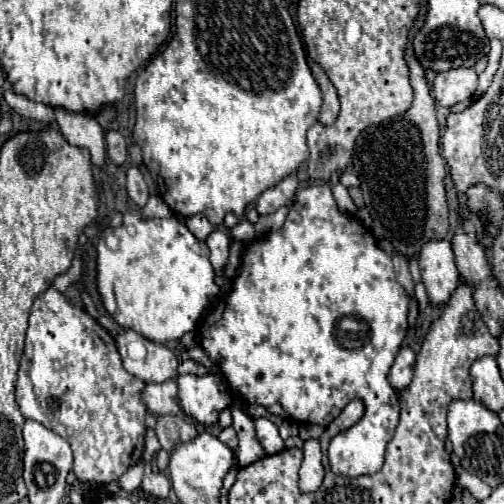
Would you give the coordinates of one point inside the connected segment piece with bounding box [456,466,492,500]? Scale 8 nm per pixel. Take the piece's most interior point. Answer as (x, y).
(480, 490)

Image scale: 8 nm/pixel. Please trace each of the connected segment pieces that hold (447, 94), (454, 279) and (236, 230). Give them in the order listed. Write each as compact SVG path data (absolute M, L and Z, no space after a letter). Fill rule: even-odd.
M452 68L440 72L432 84L432 96L442 106L454 106L470 98L478 88L478 74L474 68Z
M448 240L428 242L428 246L424 246L424 250L420 252L418 264L430 304L432 306L446 304L460 280L450 242Z
M240 220L232 230L230 230L232 240L240 240L240 242L252 242L256 238L254 234L254 226L248 220Z

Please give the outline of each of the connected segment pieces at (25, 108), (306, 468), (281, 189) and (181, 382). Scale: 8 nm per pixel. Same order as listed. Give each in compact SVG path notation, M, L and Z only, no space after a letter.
M12 89L6 90L3 97L9 107L23 118L40 122L52 122L54 120L52 107L48 105L32 102L26 97L14 93Z
M306 440L304 442L304 462L300 468L300 490L304 492L318 490L324 478L324 468L320 464L320 458L322 458L320 440Z
M296 174L286 176L278 186L274 186L274 188L270 188L270 190L266 190L266 192L260 194L260 198L256 202L256 212L260 216L266 216L266 214L276 212L282 206L290 206L292 200L294 200L296 188L298 188Z
M220 374L178 376L178 400L186 416L210 426L218 422L218 414L230 404L230 390Z

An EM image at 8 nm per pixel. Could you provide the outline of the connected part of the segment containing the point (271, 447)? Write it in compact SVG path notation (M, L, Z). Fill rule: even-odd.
M258 418L258 438L268 454L284 450L284 440L278 434L278 428L268 418Z

